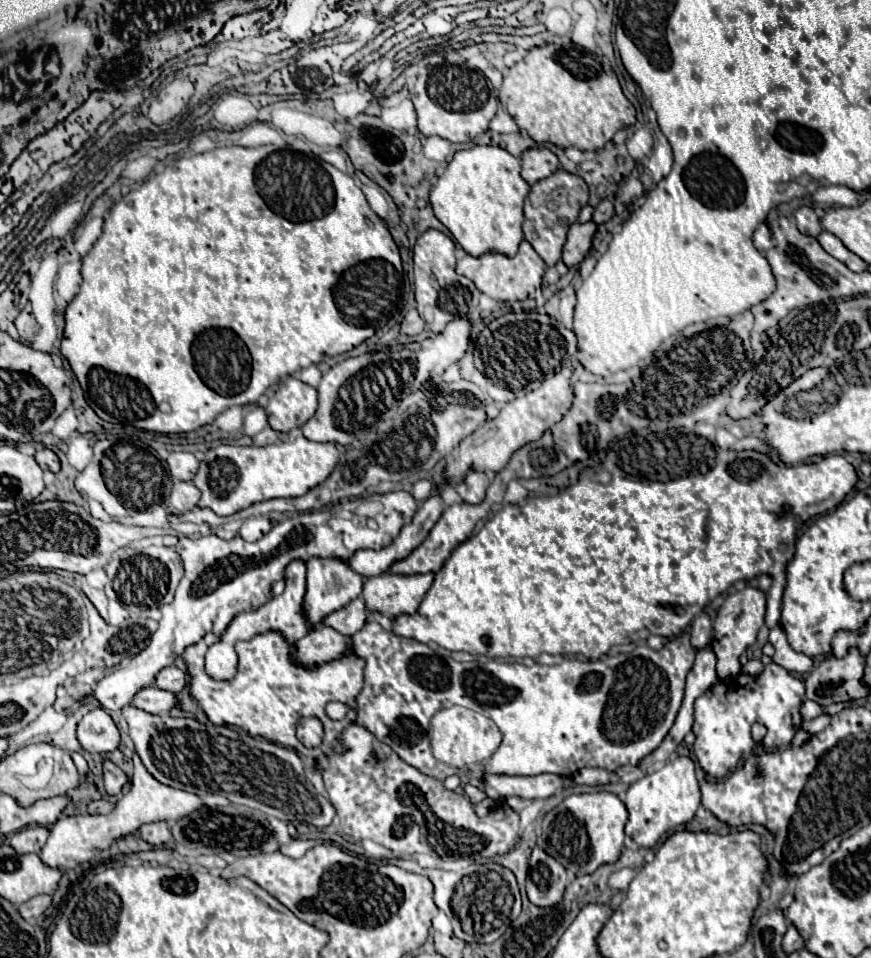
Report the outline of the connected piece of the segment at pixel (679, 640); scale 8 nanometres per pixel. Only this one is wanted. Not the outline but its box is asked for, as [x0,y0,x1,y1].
[352,622,698,780]

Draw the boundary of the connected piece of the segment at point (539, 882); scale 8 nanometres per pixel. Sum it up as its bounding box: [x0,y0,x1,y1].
[526,846,568,908]

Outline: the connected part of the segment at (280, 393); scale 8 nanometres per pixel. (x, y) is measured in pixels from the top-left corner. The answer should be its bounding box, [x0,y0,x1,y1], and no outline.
[266,376,318,432]

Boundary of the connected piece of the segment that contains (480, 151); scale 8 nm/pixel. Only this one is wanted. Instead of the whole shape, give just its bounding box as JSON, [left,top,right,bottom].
[430,146,530,256]

